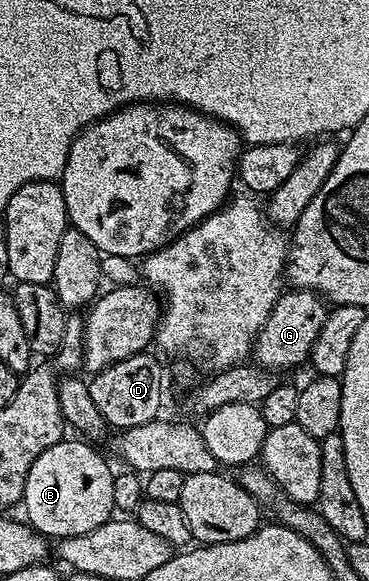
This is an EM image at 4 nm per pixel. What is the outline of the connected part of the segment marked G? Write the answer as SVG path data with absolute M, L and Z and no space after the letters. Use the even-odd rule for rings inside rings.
M290 291L279 295L271 317L255 339L253 360L258 367L280 370L279 368L295 368L298 364L306 365L313 350L313 342L317 342L317 334L321 334L321 326L325 326L329 308L324 297L318 292Z

